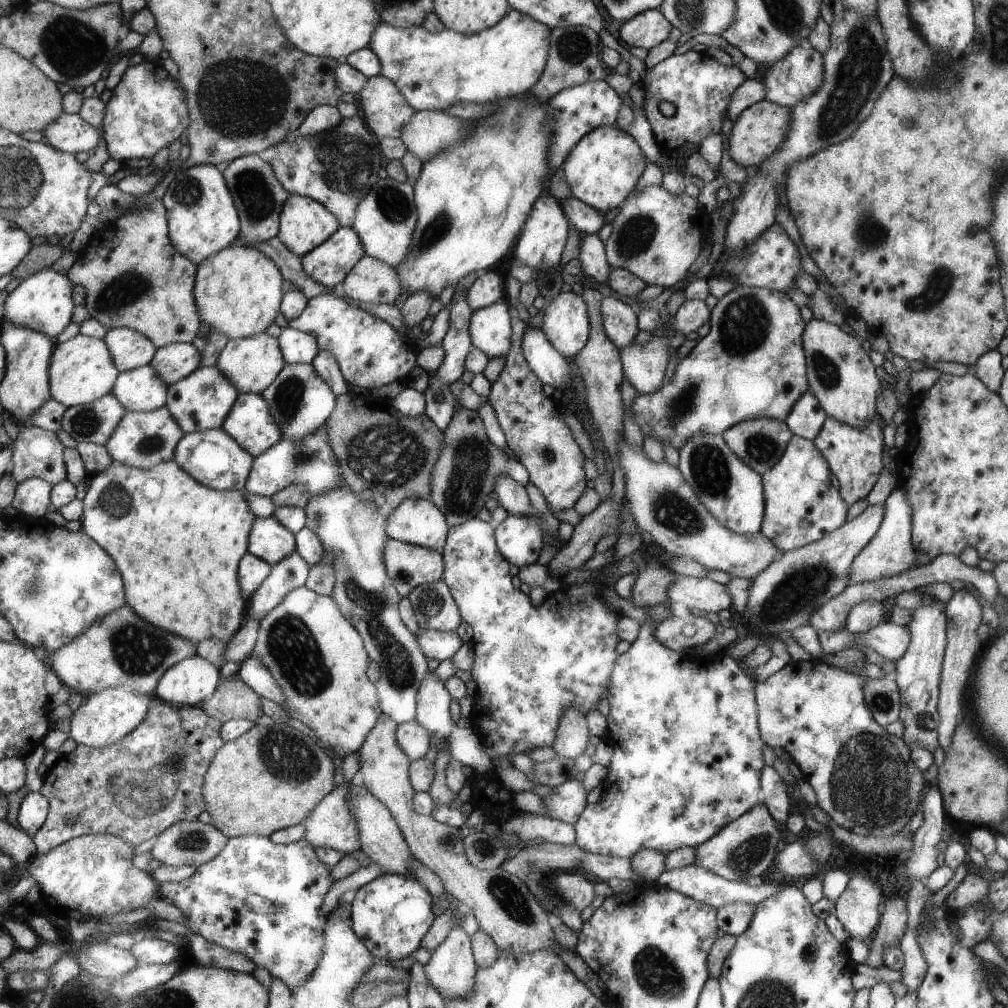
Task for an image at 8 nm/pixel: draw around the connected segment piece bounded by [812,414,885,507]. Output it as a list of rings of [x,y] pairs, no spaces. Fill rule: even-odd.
[[[875,414],[865,428],[857,430],[833,418],[826,418],[822,428],[819,429],[818,436],[812,440],[815,448],[825,458],[831,474],[837,479],[839,496],[848,507],[857,500],[865,499],[879,478],[882,469],[881,454],[885,450],[882,441],[883,429],[879,425],[880,419],[880,416]]]

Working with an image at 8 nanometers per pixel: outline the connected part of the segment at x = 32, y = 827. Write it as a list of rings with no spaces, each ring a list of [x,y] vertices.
[[[41,791],[28,793],[22,800],[18,809],[18,824],[21,829],[31,836],[47,822],[50,813],[50,802]]]

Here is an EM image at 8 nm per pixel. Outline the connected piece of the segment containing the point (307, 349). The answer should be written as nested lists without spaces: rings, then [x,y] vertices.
[[[281,325],[276,338],[286,364],[309,364],[318,356],[317,339],[312,334]]]

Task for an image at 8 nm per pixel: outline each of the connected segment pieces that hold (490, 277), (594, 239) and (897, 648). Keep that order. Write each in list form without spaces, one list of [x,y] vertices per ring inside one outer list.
[[[490,270],[475,277],[465,294],[465,302],[472,311],[493,305],[503,296],[503,280]]]
[[[581,233],[579,240],[579,264],[583,274],[593,278],[598,284],[607,284],[610,264],[604,254],[604,244],[596,234]]]
[[[884,622],[867,631],[864,645],[877,652],[881,658],[896,661],[909,646],[909,632],[903,625]]]

